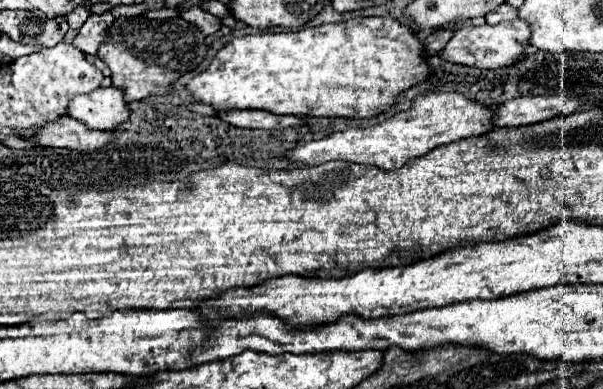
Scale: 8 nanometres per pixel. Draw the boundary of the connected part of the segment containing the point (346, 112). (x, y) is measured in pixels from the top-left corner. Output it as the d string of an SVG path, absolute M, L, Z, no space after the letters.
M372 16L372 18L350 18L348 22L338 24L322 24L314 28L302 28L298 32L280 32L280 34L254 34L254 36L242 36L228 42L212 60L212 64L198 74L194 80L188 82L188 90L196 98L196 102L214 106L216 112L220 110L242 110L242 108L256 108L256 110L268 110L274 114L292 114L292 116L328 116L328 118L372 118L386 110L390 110L396 104L396 96L402 94L402 90L410 90L416 82L422 82L428 78L428 62L426 62L426 48L418 40L418 36L404 24L400 24L394 18L384 16Z

